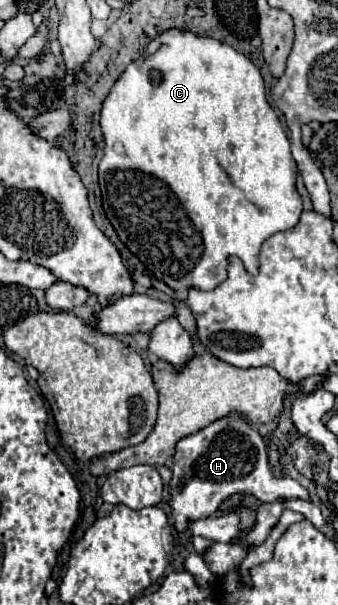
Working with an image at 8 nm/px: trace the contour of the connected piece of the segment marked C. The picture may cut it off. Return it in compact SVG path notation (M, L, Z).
M170 28L162 34L158 34L146 48L144 56L130 62L126 70L120 74L120 78L110 88L110 94L106 96L102 104L102 116L100 126L104 134L104 156L98 164L98 182L102 190L102 208L106 212L106 218L110 220L112 228L116 230L120 242L160 280L164 280L172 290L214 290L220 282L226 280L228 270L228 258L238 256L248 270L248 274L258 274L258 254L262 242L280 232L290 230L298 224L300 212L302 212L302 200L296 192L296 162L290 154L290 142L286 138L286 132L272 110L272 106L266 100L266 86L262 80L260 70L248 60L242 52L234 50L232 46L218 42L210 36L196 36L190 30Z

